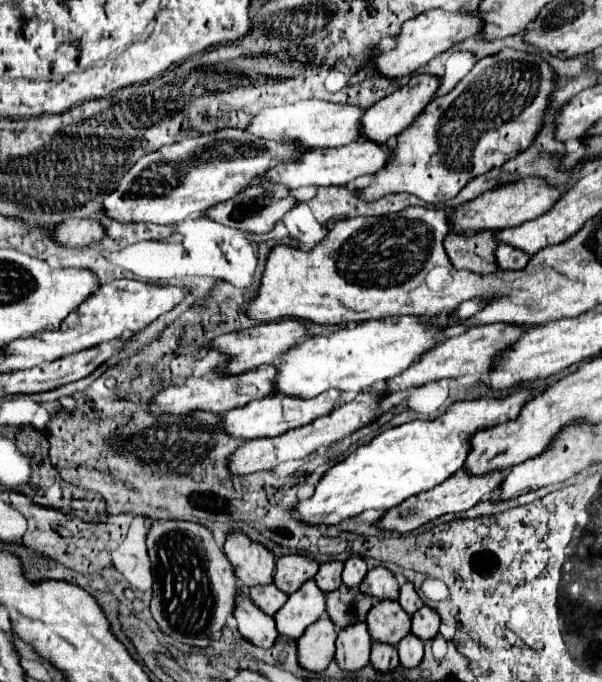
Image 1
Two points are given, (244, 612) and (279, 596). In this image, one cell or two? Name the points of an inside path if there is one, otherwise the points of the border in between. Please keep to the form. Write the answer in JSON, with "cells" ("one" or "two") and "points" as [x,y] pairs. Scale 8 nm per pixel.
{"cells":"two","points":[[248,595],[250,600],[263,613],[274,618]]}

